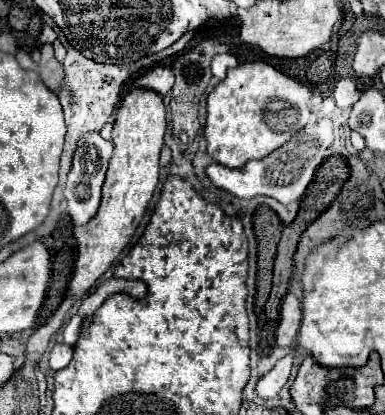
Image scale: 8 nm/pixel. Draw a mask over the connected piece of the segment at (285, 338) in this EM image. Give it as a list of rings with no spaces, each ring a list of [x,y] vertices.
[[[288,294],[282,304],[282,318],[276,332],[278,346],[290,346],[296,340],[302,322],[302,304],[294,294]]]

